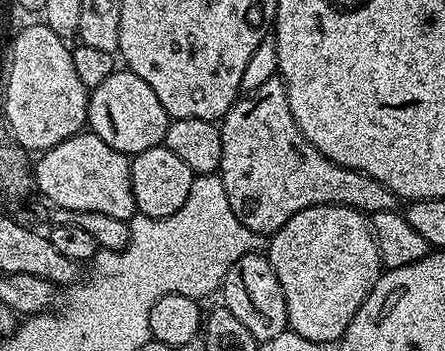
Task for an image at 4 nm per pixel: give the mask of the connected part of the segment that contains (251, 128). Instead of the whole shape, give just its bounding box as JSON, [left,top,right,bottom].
[217,78,397,234]

